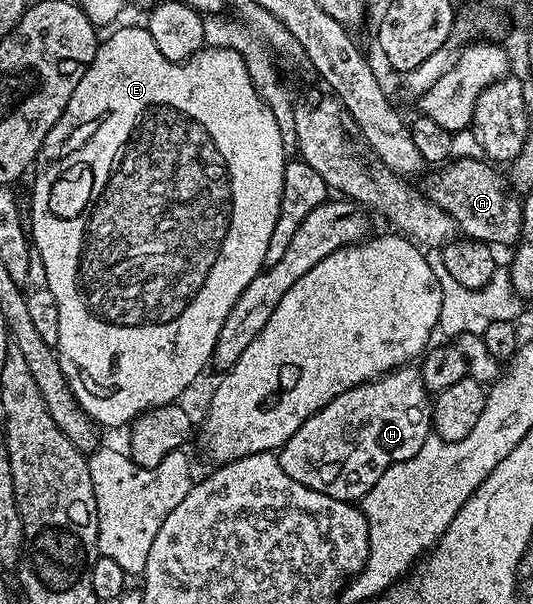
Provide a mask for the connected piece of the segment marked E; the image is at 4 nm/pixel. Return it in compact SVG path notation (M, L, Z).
M145 27L139 29L115 28L110 38L103 40L98 46L96 55L84 71L84 79L76 83L76 91L72 91L72 99L68 99L68 107L60 119L56 119L56 127L48 131L48 135L42 144L42 150L38 153L36 170L38 174L34 177L34 194L30 197L30 213L28 209L28 233L32 238L33 248L40 255L44 263L44 271L48 275L48 287L52 287L52 295L56 295L56 303L60 311L60 339L56 346L58 362L64 371L64 375L70 384L70 390L74 392L75 399L80 403L84 412L99 426L114 429L117 425L129 426L142 413L149 409L155 409L161 405L173 405L179 400L178 396L205 371L206 365L211 364L216 347L216 339L220 335L220 327L224 327L224 319L228 319L228 311L232 311L232 303L240 299L240 291L256 279L266 265L266 252L268 251L268 239L272 239L272 231L276 227L276 219L280 215L280 203L282 202L282 188L284 187L284 167L288 160L288 154L284 151L284 143L280 139L280 123L276 123L276 115L260 99L256 87L250 78L250 72L246 61L234 49L215 49L204 47L194 56L184 62L169 61L160 55L160 47L156 47L156 39L152 39L150 30Z

